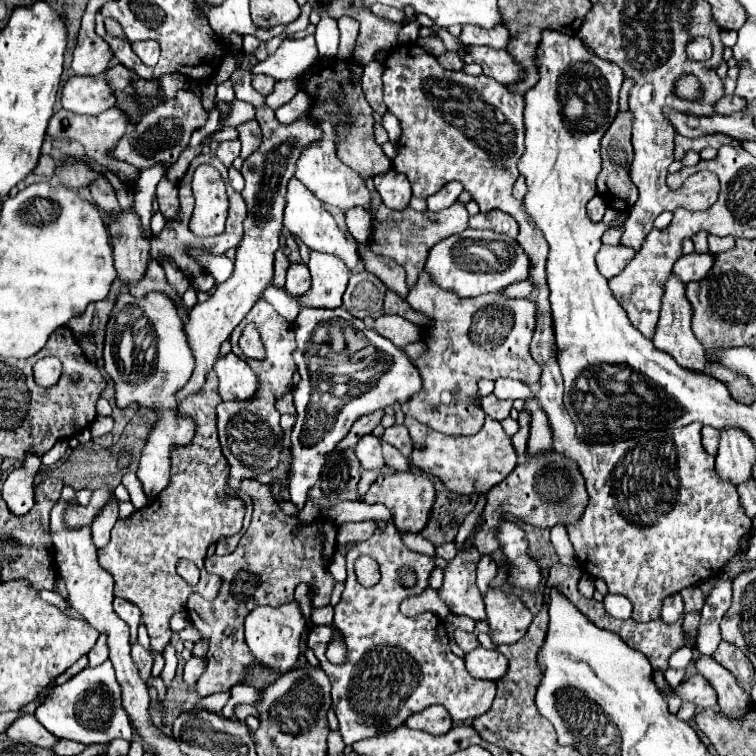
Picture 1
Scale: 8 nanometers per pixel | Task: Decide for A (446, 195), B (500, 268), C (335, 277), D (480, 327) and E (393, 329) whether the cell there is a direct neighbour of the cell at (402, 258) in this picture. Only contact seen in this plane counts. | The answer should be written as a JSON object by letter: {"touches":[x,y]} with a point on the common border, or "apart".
{"A":{"touches":[441,210]},"B":{"touches":[437,243]},"C":"apart","D":{"touches":[417,280]},"E":"apart"}

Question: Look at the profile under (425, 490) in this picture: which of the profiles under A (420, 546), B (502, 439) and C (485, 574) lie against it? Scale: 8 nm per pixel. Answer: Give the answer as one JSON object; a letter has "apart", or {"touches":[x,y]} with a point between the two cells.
{"A":{"touches":[408,531]},"B":{"touches":[424,474]},"C":"apart"}

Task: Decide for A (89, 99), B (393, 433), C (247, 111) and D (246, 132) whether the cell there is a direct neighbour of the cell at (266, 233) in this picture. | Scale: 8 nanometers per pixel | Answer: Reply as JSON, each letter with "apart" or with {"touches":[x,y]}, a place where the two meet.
{"A":"apart","B":"apart","C":{"touches":[255,110]},"D":{"touches":[261,140]}}

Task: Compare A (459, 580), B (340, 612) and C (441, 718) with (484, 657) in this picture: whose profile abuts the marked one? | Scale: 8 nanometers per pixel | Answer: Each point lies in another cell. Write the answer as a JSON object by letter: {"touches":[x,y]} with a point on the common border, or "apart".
{"A":"apart","B":{"touches":[476,677]},"C":"apart"}

